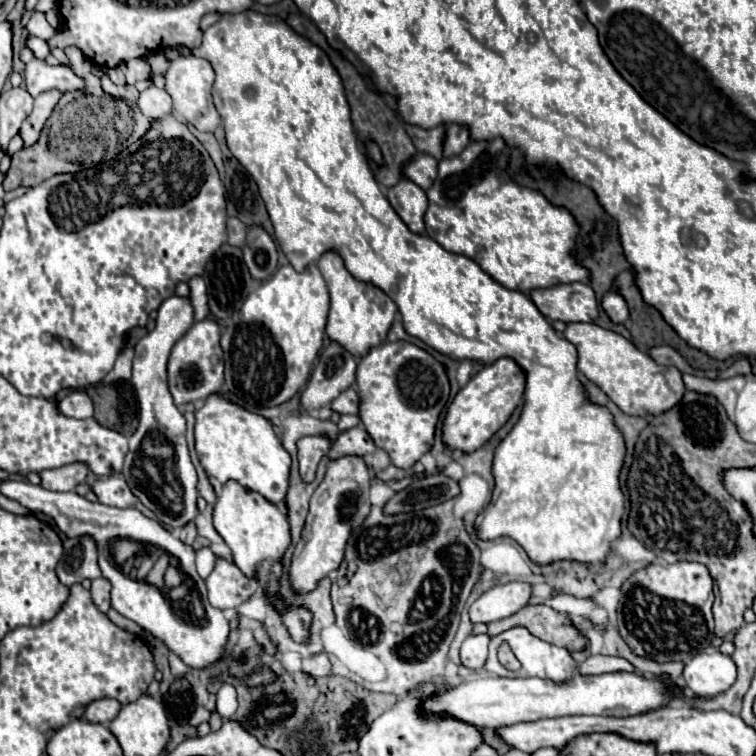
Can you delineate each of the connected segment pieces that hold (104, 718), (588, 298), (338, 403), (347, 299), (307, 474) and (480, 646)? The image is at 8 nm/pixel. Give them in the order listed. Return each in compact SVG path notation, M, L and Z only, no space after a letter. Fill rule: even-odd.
M102 698L102 700L96 700L92 702L86 712L84 712L84 718L88 722L100 722L100 724L108 724L114 720L114 716L118 716L122 704L118 700L112 700L112 698Z
M558 284L550 290L532 290L532 302L550 320L592 322L598 318L598 302L588 284Z
M348 388L330 404L330 408L334 412L338 412L338 414L354 414L354 416L358 416L358 412L360 412L360 396L358 396L358 392L354 388Z
M328 250L320 256L318 268L326 280L326 286L330 290L330 312L328 312L328 324L326 324L326 334L342 344L348 352L352 352L356 358L364 356L370 348L382 344L386 340L386 334L394 322L394 316L398 312L394 300L388 296L386 304L386 294L370 284L364 284L356 280L344 266L344 260L340 258L338 252ZM370 292L378 292L376 296L370 296ZM378 298L378 302L374 300Z
M308 436L298 442L298 462L300 476L304 482L312 482L316 474L316 466L324 454L328 454L330 442L324 436Z
M470 634L460 648L460 660L470 670L482 670L488 656L488 634Z

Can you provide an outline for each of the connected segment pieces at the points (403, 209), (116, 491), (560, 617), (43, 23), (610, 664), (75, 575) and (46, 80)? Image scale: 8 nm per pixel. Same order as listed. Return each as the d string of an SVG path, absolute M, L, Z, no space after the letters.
M402 180L388 190L388 200L414 234L424 234L424 212L428 200L422 188L418 188L412 180Z
M108 476L98 478L90 484L92 492L96 494L100 504L116 506L116 508L128 508L130 504L136 504L136 496L130 492L126 480L122 476Z
M528 604L510 618L490 622L488 634L494 636L512 626L526 626L534 636L538 636L550 644L570 648L574 652L582 652L588 642L586 636L582 636L580 630L574 628L574 624L566 612L556 612L544 604Z
M40 12L32 14L32 18L28 20L26 28L28 28L28 32L30 32L32 36L42 38L42 40L50 40L50 38L54 36L54 32L56 32L56 28L52 28L52 26L48 24L46 16L44 16L44 14L40 14Z
M588 656L582 664L580 664L580 672L582 674L604 674L604 672L634 672L634 666L618 656Z
M80 536L72 540L68 538L64 542L64 556L60 558L56 572L66 586L82 582L84 578L94 580L102 576L98 568L98 550L94 540L90 536Z
M32 58L26 64L24 82L32 96L38 96L38 92L46 92L52 88L60 92L72 92L84 88L84 80L78 78L68 66L64 64L50 66L46 60L38 60L38 58Z

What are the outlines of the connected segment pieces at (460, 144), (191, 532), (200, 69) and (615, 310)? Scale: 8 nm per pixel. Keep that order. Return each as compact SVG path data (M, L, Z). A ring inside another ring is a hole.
M448 124L448 134L446 134L446 142L444 142L444 156L456 156L458 152L462 152L470 142L470 128L466 128L464 124Z
M190 522L190 524L186 524L184 528L180 528L178 532L176 532L176 536L184 542L184 544L192 544L194 542L194 538L196 538L196 526Z
M194 54L172 60L166 70L166 92L172 96L174 112L186 118L186 122L196 126L198 130L204 130L200 132L214 132L218 126L222 128L222 119L212 102L212 92L210 92L212 84L214 84L214 68L210 68L208 60L198 58Z
M610 290L610 292L604 294L604 298L602 298L602 308L606 310L606 314L608 314L614 322L624 322L624 320L628 318L626 300L624 300L618 292L614 292L614 290Z

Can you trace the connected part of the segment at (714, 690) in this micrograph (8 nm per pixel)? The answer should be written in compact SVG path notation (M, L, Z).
M702 652L684 666L686 688L698 696L714 696L736 682L736 664L722 652Z

